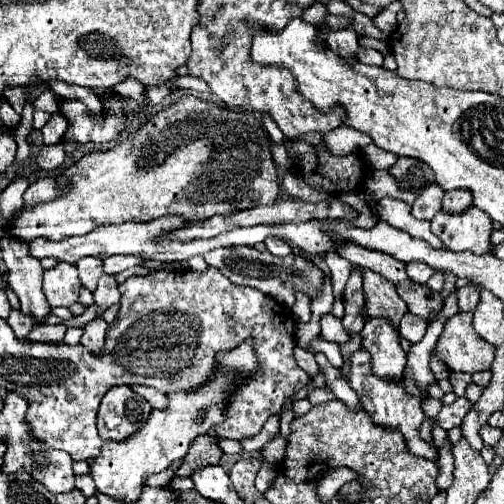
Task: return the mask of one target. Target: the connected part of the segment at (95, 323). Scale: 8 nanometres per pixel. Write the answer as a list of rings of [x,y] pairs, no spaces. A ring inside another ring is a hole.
[[[94,317],[92,321],[88,321],[82,329],[84,329],[84,335],[80,339],[80,343],[86,347],[86,349],[92,349],[94,353],[102,349],[104,345],[104,335],[106,335],[106,327],[108,323],[102,319],[102,317]]]

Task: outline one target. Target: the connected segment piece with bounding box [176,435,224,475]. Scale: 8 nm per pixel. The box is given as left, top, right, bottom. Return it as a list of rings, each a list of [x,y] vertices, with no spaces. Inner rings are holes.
[[[200,435],[194,439],[188,455],[184,457],[182,467],[176,471],[176,475],[190,475],[192,469],[204,467],[204,465],[216,465],[222,457],[222,449],[218,443],[218,437],[210,435]]]

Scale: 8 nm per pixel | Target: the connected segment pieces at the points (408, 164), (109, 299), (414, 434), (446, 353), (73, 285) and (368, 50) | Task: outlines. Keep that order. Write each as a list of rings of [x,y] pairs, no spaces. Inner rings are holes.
[[[398,157],[398,161],[388,169],[388,173],[400,183],[400,187],[416,193],[420,193],[434,181],[434,171],[424,161],[414,157]]]
[[[102,275],[98,281],[98,287],[94,291],[94,303],[98,305],[98,313],[102,315],[102,311],[114,303],[120,301],[120,293],[118,293],[118,281],[116,275]]]
[[[362,347],[358,349],[352,357],[350,357],[350,375],[348,381],[352,385],[352,389],[358,393],[362,405],[366,407],[366,411],[370,413],[372,421],[382,425],[382,427],[398,427],[404,433],[404,439],[410,447],[410,451],[414,455],[426,457],[426,459],[434,459],[438,455],[436,449],[432,449],[430,445],[426,445],[420,435],[418,435],[418,427],[424,421],[424,411],[422,411],[422,399],[414,397],[406,391],[406,385],[402,379],[384,379],[384,377],[376,377],[372,373],[372,363],[370,363],[372,355]]]
[[[458,311],[444,321],[444,331],[436,343],[436,357],[450,369],[476,373],[490,369],[496,347],[474,333],[472,311]]]
[[[58,263],[56,267],[44,271],[42,291],[50,309],[74,305],[78,301],[80,291],[78,269],[72,263]]]
[[[360,47],[358,55],[360,55],[360,61],[364,61],[368,65],[378,65],[380,67],[382,61],[384,61],[384,55],[380,51],[372,49],[372,47]]]

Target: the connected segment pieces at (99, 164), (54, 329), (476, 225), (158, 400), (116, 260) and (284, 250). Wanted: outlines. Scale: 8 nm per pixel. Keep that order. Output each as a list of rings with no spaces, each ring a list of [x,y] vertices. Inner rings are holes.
[[[192,93],[182,95],[166,109],[154,113],[144,127],[130,133],[130,137],[116,147],[84,155],[78,163],[62,171],[60,181],[72,183],[72,189],[52,203],[24,209],[10,223],[12,235],[24,241],[36,237],[60,241],[72,235],[86,235],[98,225],[150,221],[162,215],[182,215],[190,221],[202,221],[214,215],[232,215],[256,205],[272,205],[280,195],[280,183],[270,153],[270,137],[260,119],[228,105],[200,101]]]
[[[56,323],[56,325],[40,325],[34,327],[30,333],[30,341],[62,341],[66,335],[66,325]]]
[[[474,205],[462,213],[440,209],[432,219],[432,233],[450,251],[472,251],[482,255],[490,249],[492,219]]]
[[[132,385],[132,391],[142,395],[152,407],[166,407],[166,395],[160,393],[154,387],[144,387],[144,385]]]
[[[108,257],[104,259],[104,273],[120,273],[128,267],[142,265],[142,259],[136,257]]]
[[[266,239],[266,249],[278,257],[286,257],[292,253],[292,247],[282,239]]]

